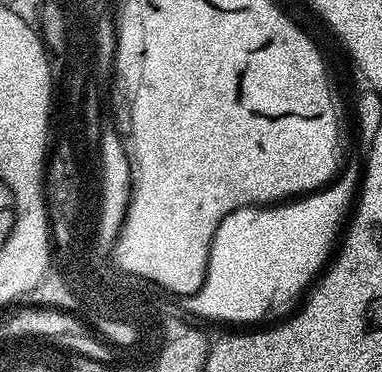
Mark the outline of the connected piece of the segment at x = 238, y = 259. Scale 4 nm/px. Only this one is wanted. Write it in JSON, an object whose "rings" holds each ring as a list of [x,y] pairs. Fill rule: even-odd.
{"rings":[[[345,168],[342,169],[343,177],[341,172],[338,179],[322,190],[274,206],[242,208],[226,216],[211,243],[207,276],[203,279],[203,285],[192,296],[186,297],[188,310],[195,316],[204,316],[207,320],[232,320],[235,324],[243,324],[239,326],[247,326],[250,325],[247,324],[250,320],[261,319],[274,306],[278,296],[288,296],[289,299],[298,301],[308,291],[312,281],[324,271],[336,247],[337,237],[344,227],[345,217],[356,199],[360,173]]]}

